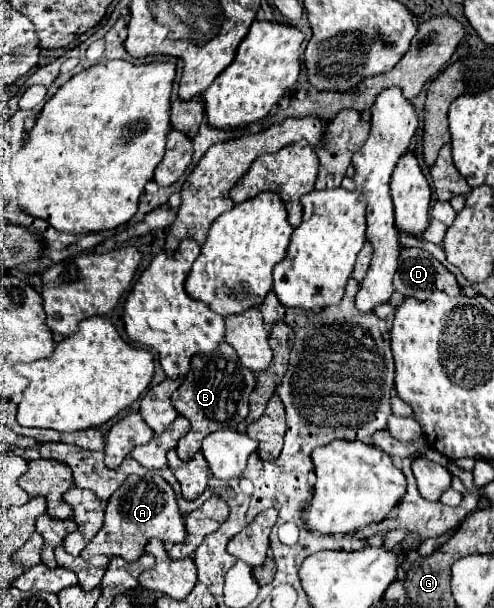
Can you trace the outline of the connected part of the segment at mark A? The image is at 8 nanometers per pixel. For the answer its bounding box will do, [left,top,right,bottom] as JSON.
[80,475,186,563]

